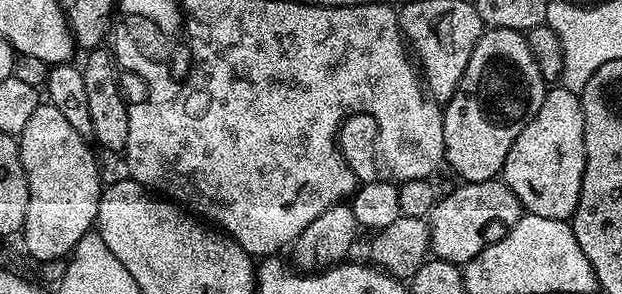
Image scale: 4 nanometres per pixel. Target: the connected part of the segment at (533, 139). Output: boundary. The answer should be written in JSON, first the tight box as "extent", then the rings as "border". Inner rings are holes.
{"extent":[503,85,585,220],"border":[[[560,85],[548,88],[539,113],[515,137],[503,172],[503,181],[519,197],[530,215],[568,220],[575,213],[585,172],[583,109],[576,91]]]}

